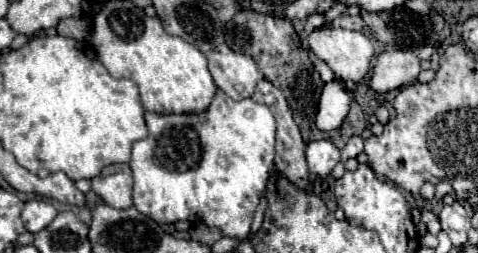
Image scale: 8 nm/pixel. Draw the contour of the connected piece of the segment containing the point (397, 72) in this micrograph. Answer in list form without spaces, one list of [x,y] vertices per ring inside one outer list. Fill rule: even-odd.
[[[389,49],[377,55],[369,85],[377,93],[387,93],[417,81],[421,59],[413,51]]]

